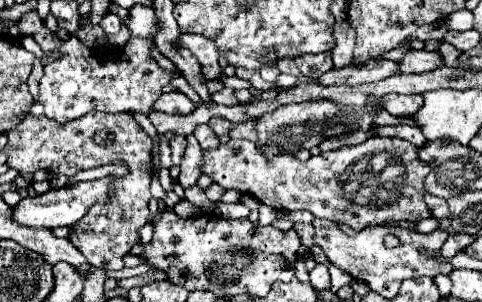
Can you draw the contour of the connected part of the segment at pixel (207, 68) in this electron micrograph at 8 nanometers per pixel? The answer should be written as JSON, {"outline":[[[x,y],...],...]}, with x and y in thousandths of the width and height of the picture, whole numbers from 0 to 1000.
{"outline":[[[376,113],[371,132],[367,132],[367,152],[388,159],[388,166],[400,172],[400,185],[413,199],[421,252],[429,265],[454,258],[454,245],[463,238],[459,219],[454,219],[450,152],[438,132],[429,132],[425,119],[413,119],[413,113]]]}

